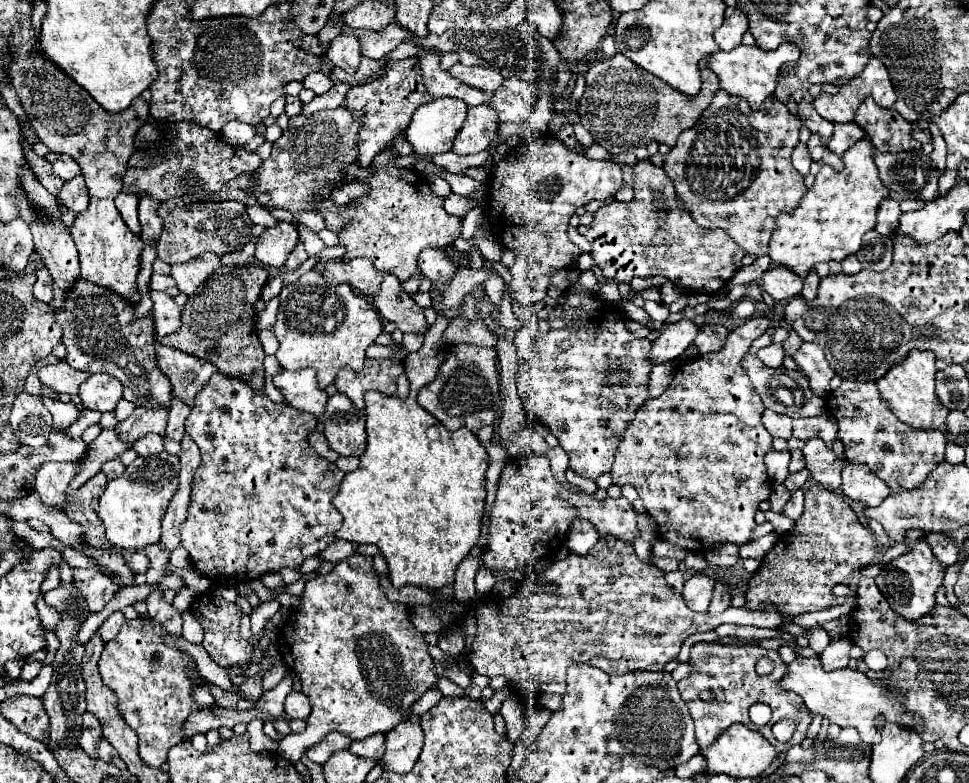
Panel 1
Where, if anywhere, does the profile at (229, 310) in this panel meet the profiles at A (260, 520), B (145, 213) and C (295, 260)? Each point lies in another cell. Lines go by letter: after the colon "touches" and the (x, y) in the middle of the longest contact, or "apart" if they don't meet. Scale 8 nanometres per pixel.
A: touches (240, 378)
B: apart
C: apart

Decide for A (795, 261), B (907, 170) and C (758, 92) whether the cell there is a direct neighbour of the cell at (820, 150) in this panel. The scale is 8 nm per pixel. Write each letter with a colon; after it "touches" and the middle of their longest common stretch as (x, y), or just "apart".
A: touches (833, 167)
B: apart
C: apart

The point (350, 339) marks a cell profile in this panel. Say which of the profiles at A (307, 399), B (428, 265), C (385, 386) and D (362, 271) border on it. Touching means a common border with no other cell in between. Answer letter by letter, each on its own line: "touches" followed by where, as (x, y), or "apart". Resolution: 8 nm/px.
A: touches (307, 368)
B: apart
C: touches (351, 368)
D: touches (336, 283)

